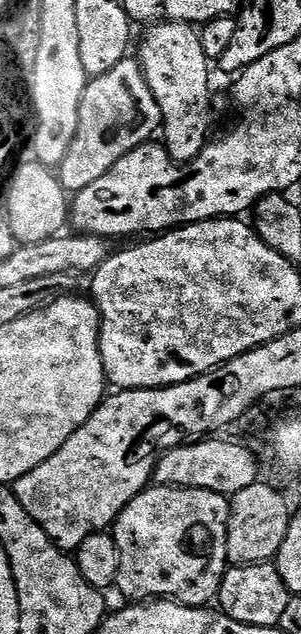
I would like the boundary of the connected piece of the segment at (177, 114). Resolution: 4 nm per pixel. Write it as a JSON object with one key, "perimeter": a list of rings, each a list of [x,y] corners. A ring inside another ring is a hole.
{"perimeter":[[[157,22],[141,44],[139,59],[145,71],[147,86],[155,94],[155,102],[161,107],[163,143],[169,151],[169,159],[178,164],[190,164],[205,149],[209,132],[209,111],[213,108],[213,96],[209,93],[209,68],[211,62],[203,54],[200,31],[192,24]]]}

